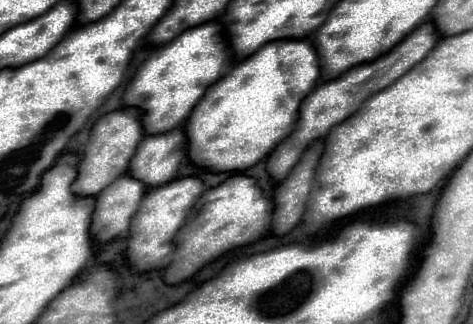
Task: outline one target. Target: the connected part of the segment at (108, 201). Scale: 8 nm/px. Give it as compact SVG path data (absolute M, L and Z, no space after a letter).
M129 171L119 175L109 187L97 195L97 207L93 213L91 235L101 245L123 237L131 225L133 215L139 209L139 203L147 187L135 179Z

